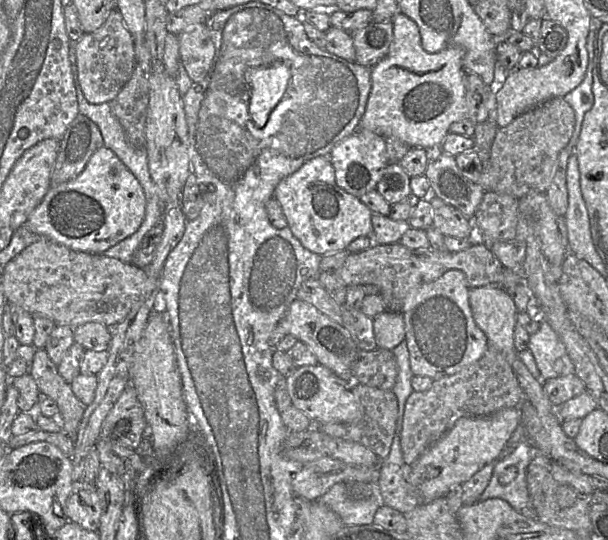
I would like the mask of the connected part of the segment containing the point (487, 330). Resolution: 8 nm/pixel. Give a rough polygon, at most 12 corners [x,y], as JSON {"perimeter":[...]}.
{"perimeter":[[501,286],[470,288],[476,325],[512,365],[519,312]]}

